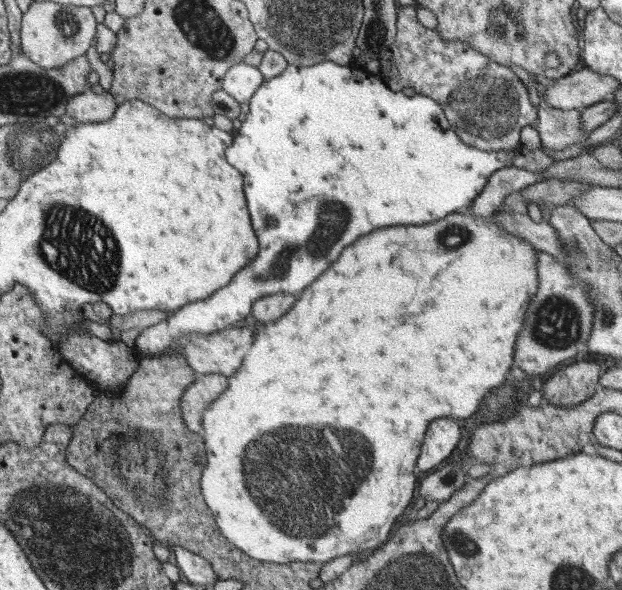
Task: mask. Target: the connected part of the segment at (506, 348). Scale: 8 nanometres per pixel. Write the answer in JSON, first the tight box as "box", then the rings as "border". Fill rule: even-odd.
{"box":[201,211,538,565],"border":[[[459,211],[455,213],[448,214],[445,218],[431,222],[431,224],[421,224],[419,226],[389,226],[387,230],[375,230],[375,234],[367,234],[367,238],[359,238],[359,242],[355,242],[355,246],[347,246],[347,250],[343,249],[343,258],[339,262],[335,262],[335,266],[331,266],[331,270],[327,270],[327,280],[319,280],[321,282],[321,294],[329,294],[329,296],[311,296],[311,292],[315,290],[317,292],[317,282],[313,282],[315,286],[306,286],[305,289],[299,294],[298,299],[294,302],[294,305],[281,317],[273,322],[267,322],[267,324],[258,323],[255,328],[254,341],[250,346],[250,352],[248,352],[243,357],[242,365],[240,369],[237,370],[233,376],[228,377],[228,387],[215,402],[212,402],[203,413],[203,432],[202,437],[205,441],[205,448],[207,453],[207,463],[202,465],[205,467],[202,470],[201,487],[202,495],[205,498],[206,505],[214,510],[215,518],[218,519],[219,530],[223,532],[224,538],[227,538],[227,542],[233,542],[235,546],[238,546],[239,550],[243,550],[245,554],[249,554],[251,558],[257,558],[263,560],[263,562],[273,562],[273,564],[289,564],[293,563],[296,565],[304,565],[306,562],[314,562],[318,564],[325,564],[335,558],[343,556],[353,556],[354,554],[366,554],[370,550],[375,550],[379,546],[383,545],[391,536],[391,527],[395,525],[397,518],[403,514],[403,510],[409,506],[411,498],[413,498],[413,492],[415,492],[415,462],[418,462],[417,456],[420,455],[421,445],[423,444],[423,434],[427,432],[427,426],[430,422],[433,422],[435,418],[445,418],[445,416],[453,416],[453,419],[457,418],[469,418],[473,412],[482,411],[482,406],[484,403],[485,394],[489,394],[497,386],[503,385],[507,380],[512,379],[509,373],[511,366],[514,364],[514,352],[515,343],[523,331],[523,321],[525,312],[528,309],[528,303],[532,302],[532,298],[536,295],[536,290],[538,289],[538,270],[536,268],[536,262],[538,262],[538,254],[536,253],[536,248],[526,240],[515,236],[513,233],[506,231],[503,227],[500,227],[496,223],[497,215],[495,212],[493,215],[488,217],[482,217],[474,215],[468,211]],[[355,492],[355,500],[359,498],[359,506],[355,506],[355,502],[341,502],[337,510],[333,510],[335,502],[331,502],[333,498],[331,496],[353,496]],[[251,494],[255,498],[255,502],[263,502],[263,506],[267,506],[267,510],[261,510],[255,502],[251,502]]]}

